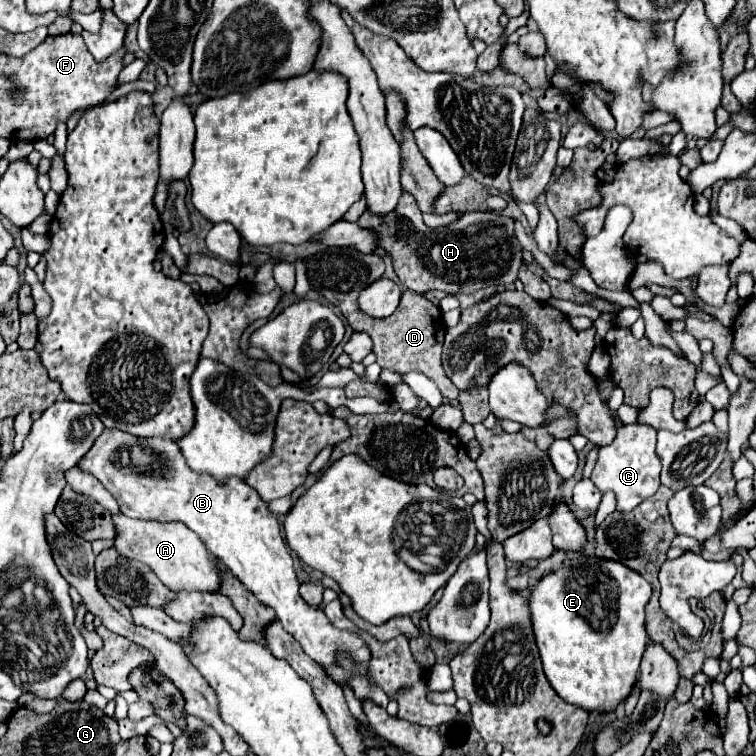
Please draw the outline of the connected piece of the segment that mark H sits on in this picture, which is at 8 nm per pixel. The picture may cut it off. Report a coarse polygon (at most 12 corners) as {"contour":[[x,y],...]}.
{"contour":[[411,193],[367,211],[415,293],[511,285],[523,257],[511,217],[463,213],[429,229]]}

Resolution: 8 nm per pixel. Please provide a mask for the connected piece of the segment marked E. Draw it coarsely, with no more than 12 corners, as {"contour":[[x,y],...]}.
{"contour":[[573,555],[531,587],[553,689],[611,711],[639,677],[651,585]]}

